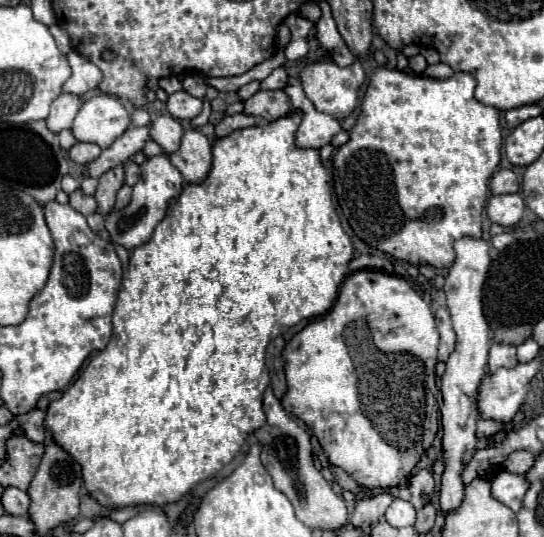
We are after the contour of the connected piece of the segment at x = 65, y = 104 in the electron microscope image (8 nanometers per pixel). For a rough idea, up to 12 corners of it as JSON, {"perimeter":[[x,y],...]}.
{"perimeter":[[60,94],[46,126],[50,132],[72,128],[82,98]]}

